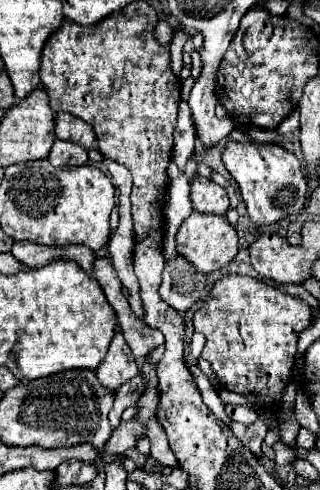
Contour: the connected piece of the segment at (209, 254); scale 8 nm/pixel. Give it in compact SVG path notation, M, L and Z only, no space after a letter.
M193 212L177 232L177 252L181 252L181 256L185 256L201 272L211 274L233 262L233 258L237 256L237 240L237 232L225 216Z

